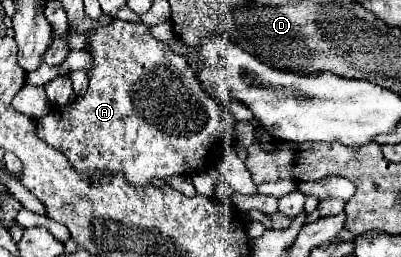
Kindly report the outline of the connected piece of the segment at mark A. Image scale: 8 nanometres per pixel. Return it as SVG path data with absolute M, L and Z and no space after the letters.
M114 20L110 26L104 26L104 28L98 28L92 32L92 44L88 46L88 50L92 52L92 58L94 58L94 68L88 70L88 78L90 78L90 84L88 84L88 92L82 96L82 98L76 98L72 104L68 106L54 106L46 116L42 116L40 120L34 122L34 128L36 128L36 136L40 140L44 140L46 144L50 144L52 148L60 150L68 162L74 166L74 170L82 172L82 174L88 174L90 180L100 180L104 174L118 174L122 172L128 180L130 186L134 188L144 188L144 186L152 186L152 180L158 178L158 180L166 180L174 174L182 174L182 176L192 176L204 168L214 168L220 164L220 160L224 158L226 150L230 148L232 144L232 132L234 132L234 124L236 124L236 118L232 116L232 112L224 106L224 104L218 104L214 102L200 86L198 82L198 76L196 72L190 68L190 64L186 60L182 60L182 56L174 54L162 40L154 38L152 32L150 32L150 26L148 24L142 24L142 22L122 22L122 20Z

